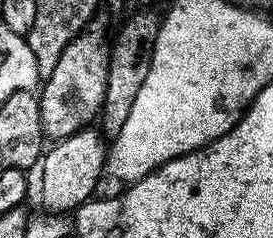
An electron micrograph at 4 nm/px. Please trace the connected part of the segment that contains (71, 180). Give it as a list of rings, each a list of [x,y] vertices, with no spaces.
[[[87,127],[78,133],[55,140],[45,150],[42,169],[42,209],[54,215],[70,215],[79,205],[95,196],[94,188],[104,177],[107,142],[97,128]]]

